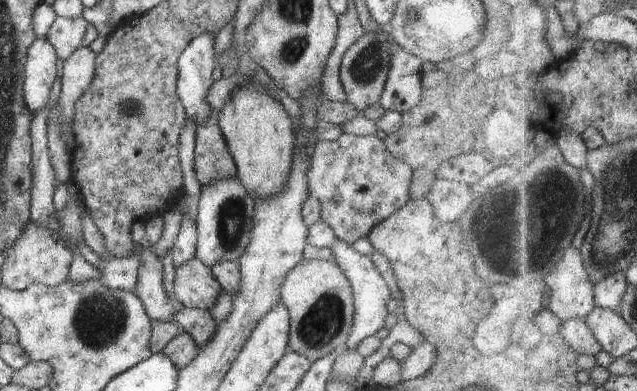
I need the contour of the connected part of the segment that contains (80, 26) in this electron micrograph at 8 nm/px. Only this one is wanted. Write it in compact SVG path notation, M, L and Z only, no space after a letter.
M77 16L77 18L57 17L53 21L45 37L55 49L59 60L65 62L77 48L83 46L87 26L89 23L83 16Z

